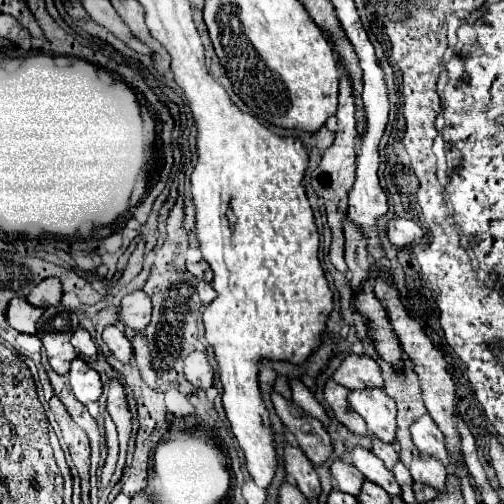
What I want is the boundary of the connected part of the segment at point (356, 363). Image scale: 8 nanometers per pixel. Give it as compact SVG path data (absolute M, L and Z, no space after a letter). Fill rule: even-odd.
M348 354L344 362L338 366L338 370L332 374L332 380L348 390L382 386L380 366L370 356L358 354Z

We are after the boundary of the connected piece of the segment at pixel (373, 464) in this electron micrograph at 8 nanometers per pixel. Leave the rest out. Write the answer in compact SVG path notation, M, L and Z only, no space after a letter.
M352 446L350 450L346 450L346 460L352 466L356 466L364 474L364 478L368 478L370 482L382 486L390 496L400 494L400 486L394 480L392 472L370 450L364 450L362 446Z

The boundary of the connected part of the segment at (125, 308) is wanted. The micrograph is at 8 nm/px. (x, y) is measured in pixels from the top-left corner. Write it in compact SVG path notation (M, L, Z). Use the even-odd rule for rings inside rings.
M136 290L128 296L124 296L124 300L118 308L118 324L122 328L130 328L138 334L148 326L150 314L152 314L150 298L142 290Z

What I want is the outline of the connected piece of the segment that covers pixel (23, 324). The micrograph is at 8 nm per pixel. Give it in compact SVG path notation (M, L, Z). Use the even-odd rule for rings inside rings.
M14 298L8 304L8 312L6 312L6 320L8 324L24 334L36 334L36 322L40 320L44 310L40 308L32 308L26 298Z

